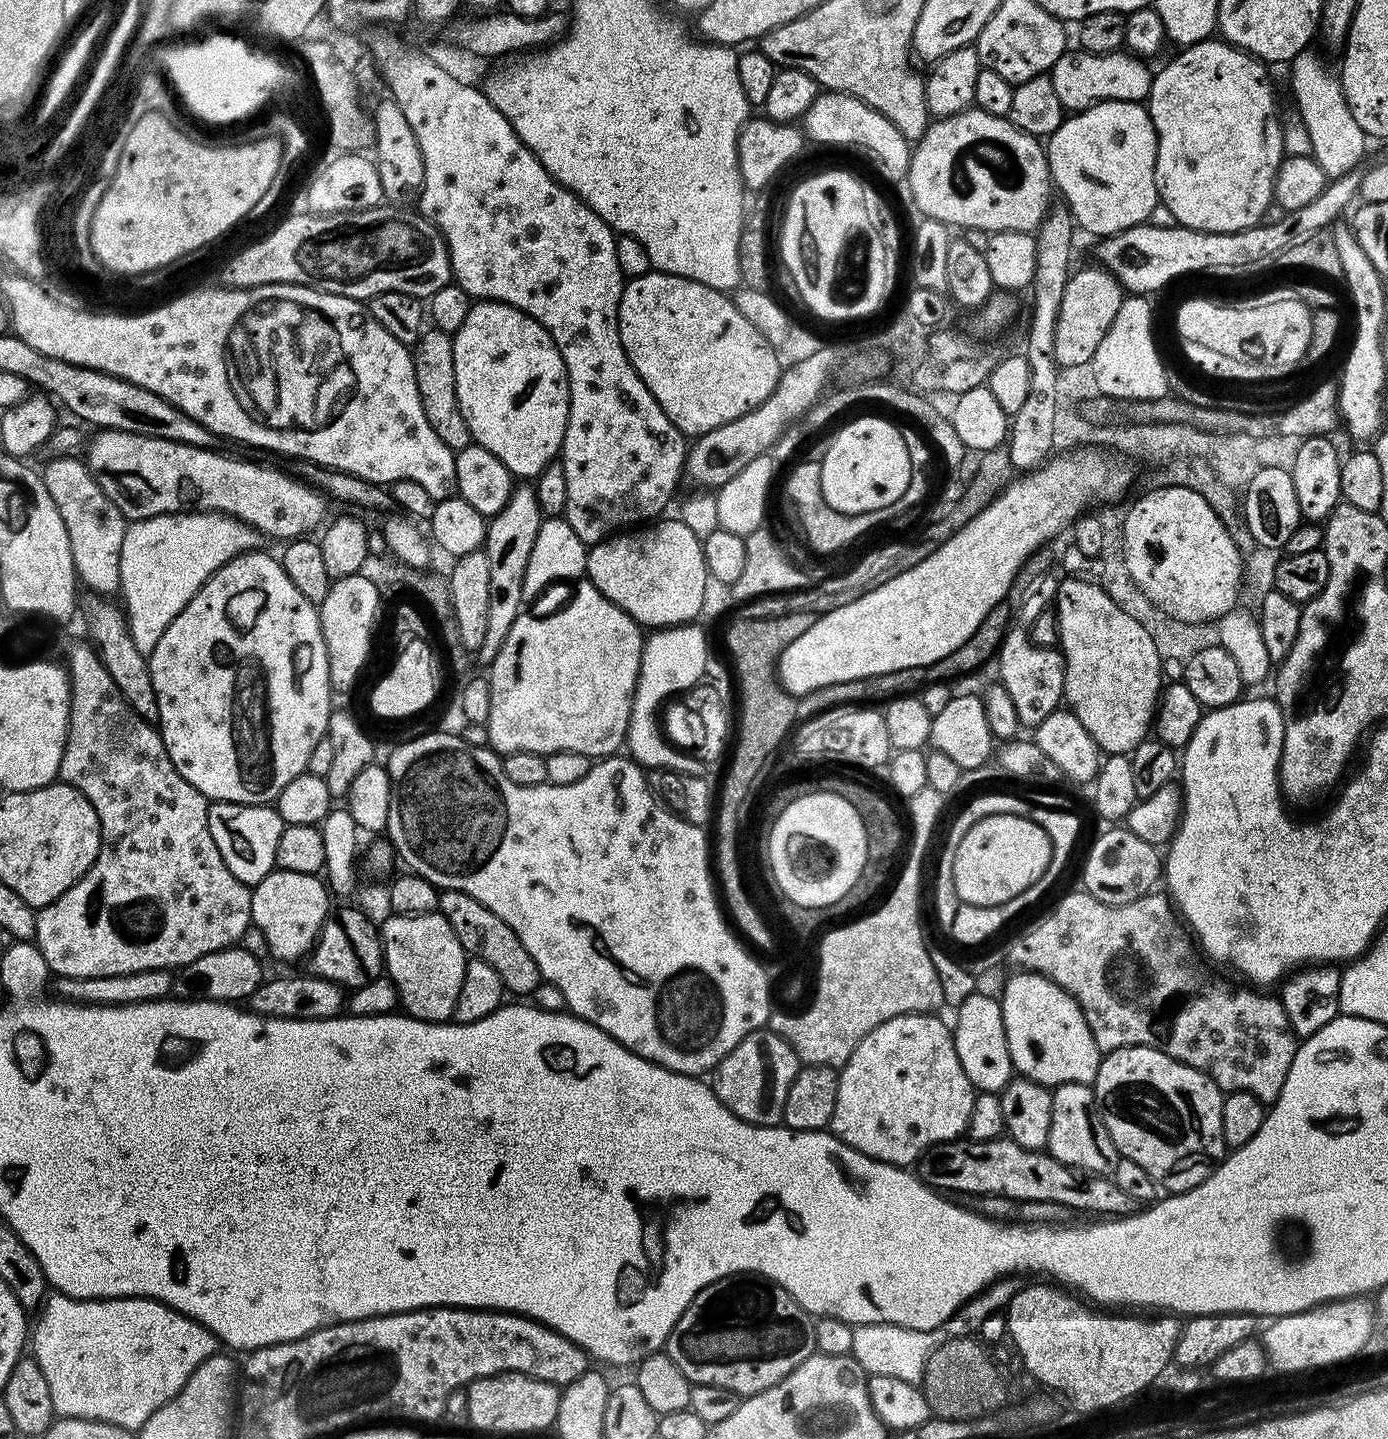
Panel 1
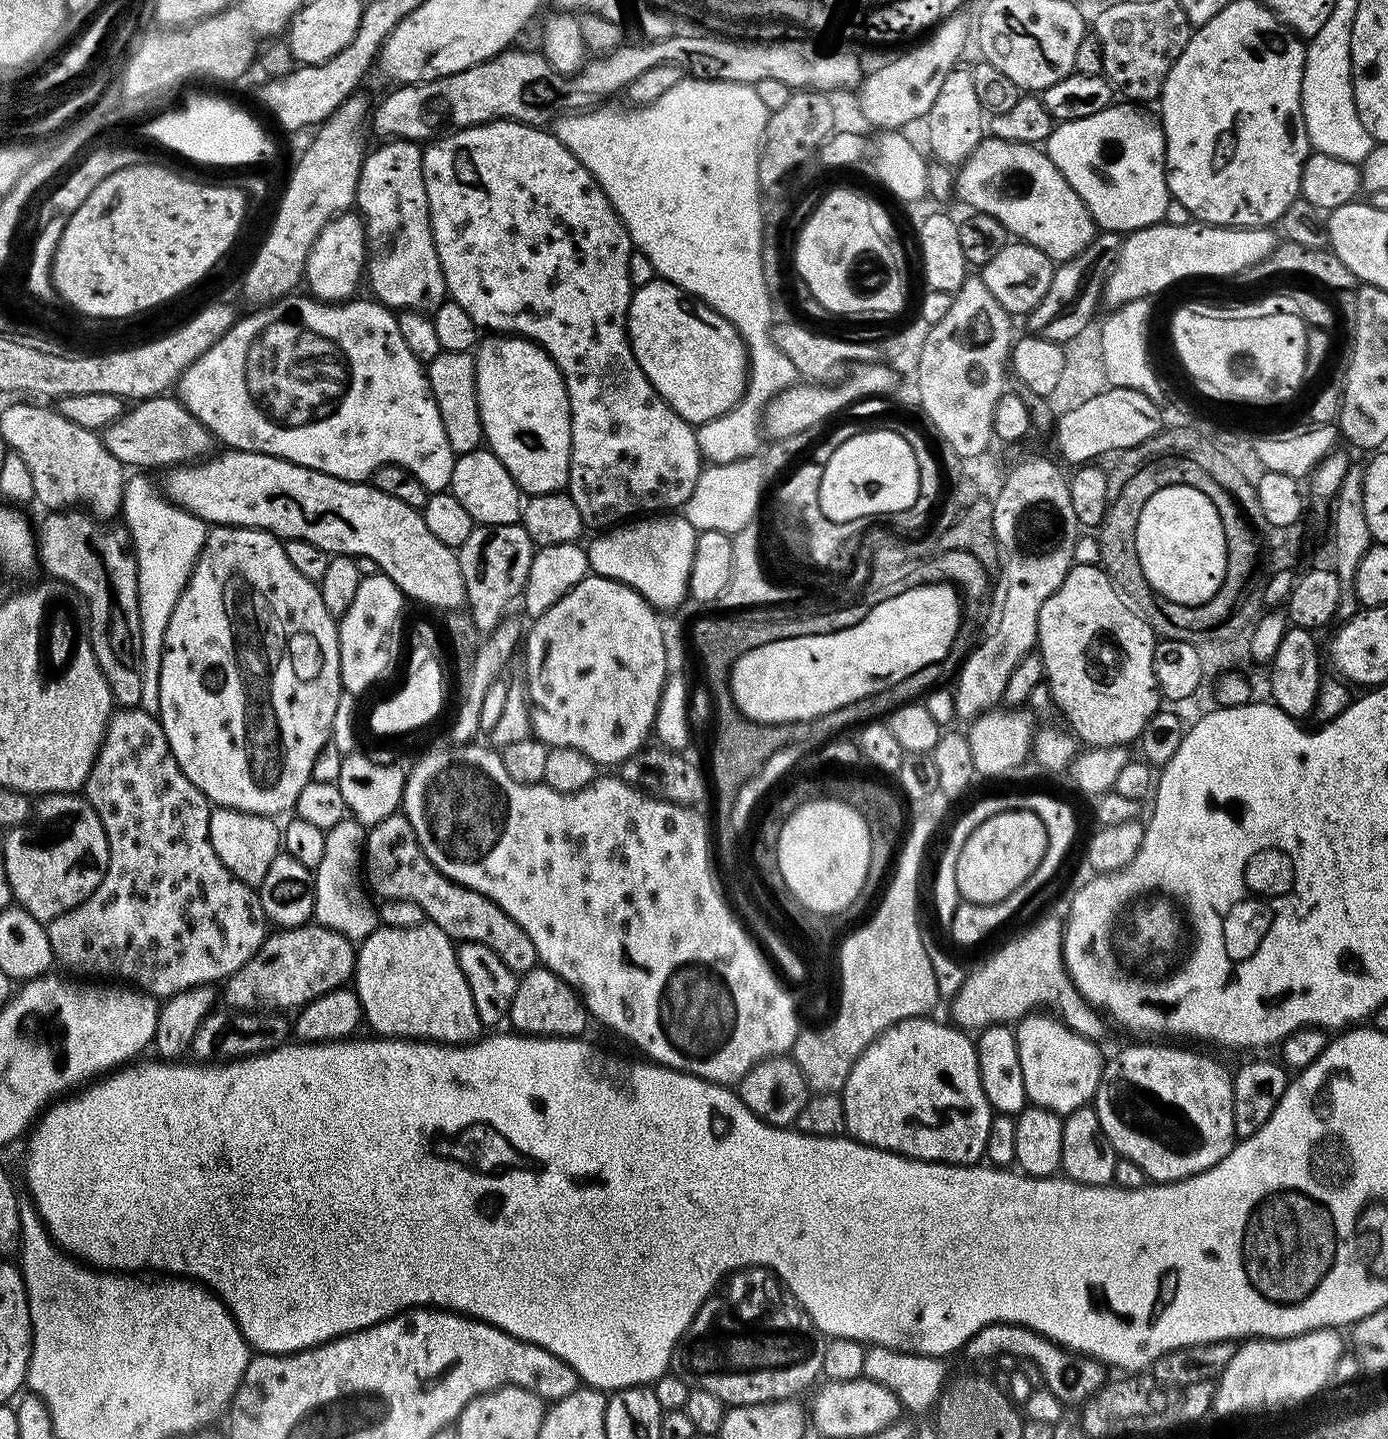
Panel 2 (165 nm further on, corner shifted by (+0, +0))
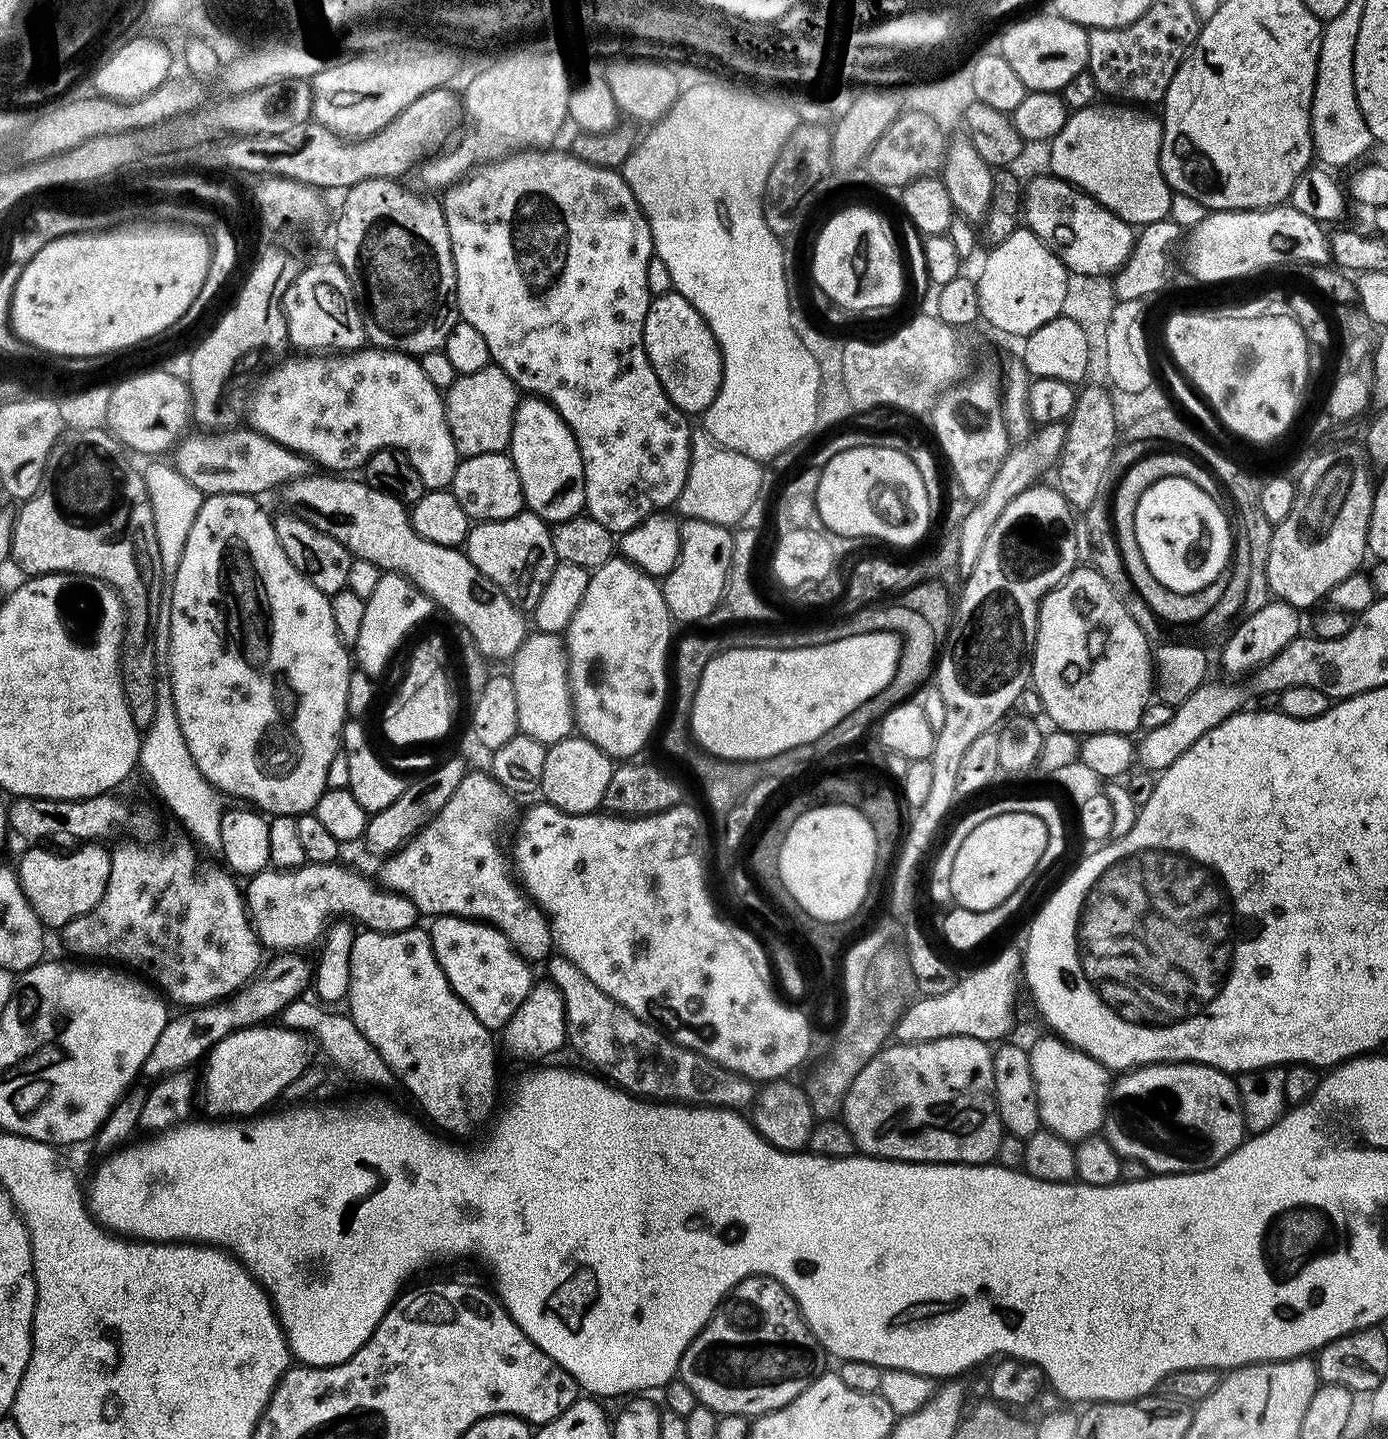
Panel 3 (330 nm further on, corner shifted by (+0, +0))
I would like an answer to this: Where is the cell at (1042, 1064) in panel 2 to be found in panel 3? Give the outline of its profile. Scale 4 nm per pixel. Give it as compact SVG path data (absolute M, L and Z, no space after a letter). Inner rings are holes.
M1044 1034L1041 1040L1030 1044L1028 1057L1034 1086L1038 1090L1041 1125L1047 1131L1058 1134L1058 1138L1073 1142L1097 1135L1108 1115L1108 1098L1114 1083L1109 1069L1055 1034Z

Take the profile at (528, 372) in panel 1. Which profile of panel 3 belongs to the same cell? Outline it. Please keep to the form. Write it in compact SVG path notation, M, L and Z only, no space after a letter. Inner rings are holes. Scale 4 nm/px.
M539 398L521 399L520 403L516 405L514 422L512 423L512 437L508 443L507 451L518 470L518 482L522 482L522 494L527 511L540 516L552 526L566 522L585 511L582 454L578 450L578 442L574 438L570 426L566 426L566 422L560 417L554 405Z

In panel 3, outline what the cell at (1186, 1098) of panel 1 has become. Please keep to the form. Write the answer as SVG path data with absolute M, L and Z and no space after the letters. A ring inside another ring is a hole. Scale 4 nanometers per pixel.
M1146 1064L1142 1068L1133 1068L1117 1075L1108 1098L1108 1115L1104 1118L1103 1131L1106 1133L1106 1139L1116 1147L1121 1157L1129 1156L1130 1158L1138 1158L1138 1162L1146 1162L1148 1171L1152 1174L1205 1172L1207 1168L1213 1168L1218 1162L1225 1160L1246 1139L1244 1115L1240 1105L1240 1095L1236 1089L1236 1081L1229 1073L1219 1072L1209 1064Z

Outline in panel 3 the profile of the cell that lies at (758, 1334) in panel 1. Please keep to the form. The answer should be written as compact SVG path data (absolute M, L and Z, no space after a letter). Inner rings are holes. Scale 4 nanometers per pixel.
M747 1276L745 1280L734 1285L732 1291L720 1303L720 1307L716 1309L716 1313L708 1320L708 1325L692 1339L690 1346L684 1351L680 1359L678 1376L679 1379L686 1382L686 1386L690 1386L690 1390L694 1390L697 1401L705 1404L711 1412L715 1412L720 1416L755 1418L765 1416L768 1412L773 1412L790 1402L794 1402L794 1398L798 1398L798 1394L802 1394L802 1390L806 1390L806 1386L810 1386L817 1376L825 1375L824 1360L826 1361L826 1353L820 1347L819 1342L816 1341L816 1335L808 1329L808 1324L804 1321L804 1315L800 1313L800 1307L794 1302L792 1295L774 1278L769 1276Z

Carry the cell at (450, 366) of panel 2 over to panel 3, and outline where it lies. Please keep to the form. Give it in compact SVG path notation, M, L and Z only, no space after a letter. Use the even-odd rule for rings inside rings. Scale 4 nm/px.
M489 366L474 370L474 374L457 375L443 397L446 422L454 438L457 457L494 454L507 449L512 437L516 405L520 403L522 396L516 383L502 369Z

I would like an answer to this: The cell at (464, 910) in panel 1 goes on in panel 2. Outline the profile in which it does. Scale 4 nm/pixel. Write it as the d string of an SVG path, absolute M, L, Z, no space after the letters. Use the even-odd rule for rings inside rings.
M404 815L382 818L382 822L367 829L362 875L367 887L377 897L380 895L381 901L415 902L424 911L427 923L441 928L454 942L481 944L494 950L494 954L506 962L508 969L517 974L537 967L534 942L530 942L526 930L522 930L522 926L518 926L502 906L478 894L478 890L470 890L442 875L418 846L416 835Z

